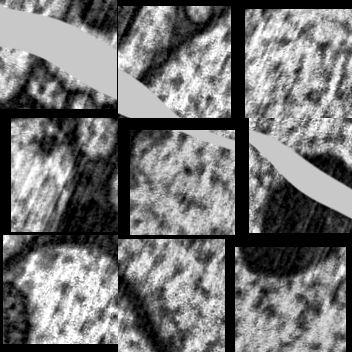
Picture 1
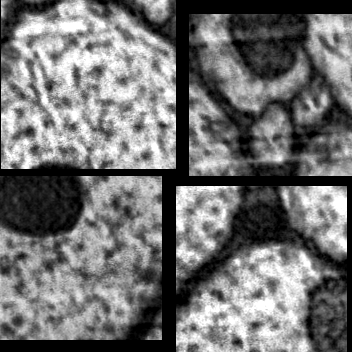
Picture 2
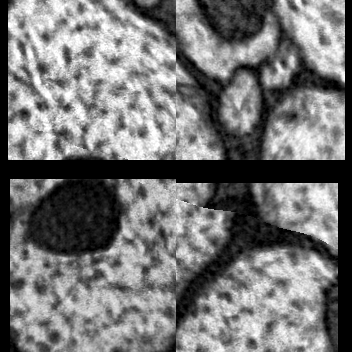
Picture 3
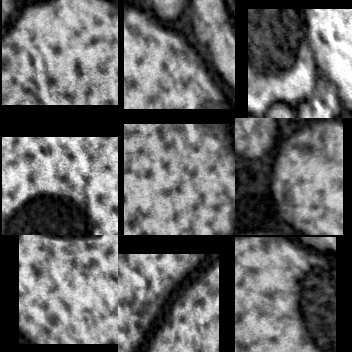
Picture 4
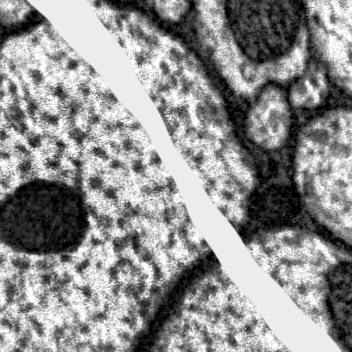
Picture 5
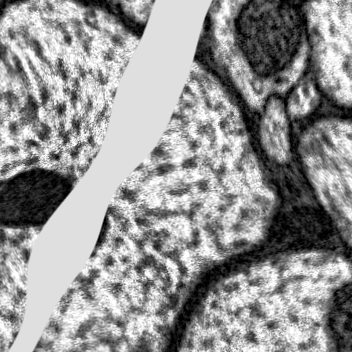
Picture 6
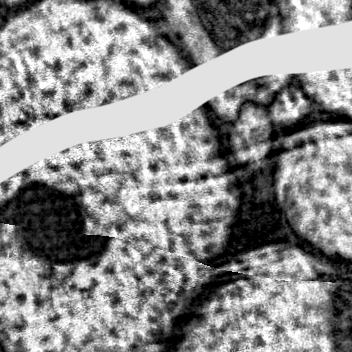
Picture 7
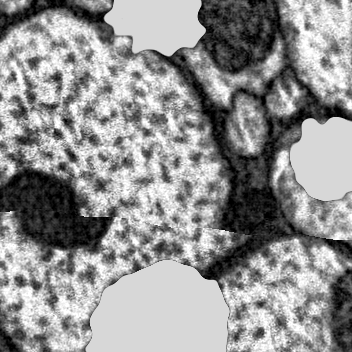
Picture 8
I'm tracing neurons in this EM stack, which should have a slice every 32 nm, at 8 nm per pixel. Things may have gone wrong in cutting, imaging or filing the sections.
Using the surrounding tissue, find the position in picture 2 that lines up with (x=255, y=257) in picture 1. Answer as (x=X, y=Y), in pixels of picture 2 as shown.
(x=68, y=218)

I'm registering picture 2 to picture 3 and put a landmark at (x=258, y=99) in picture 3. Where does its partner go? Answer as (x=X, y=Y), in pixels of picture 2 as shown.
(x=290, y=134)

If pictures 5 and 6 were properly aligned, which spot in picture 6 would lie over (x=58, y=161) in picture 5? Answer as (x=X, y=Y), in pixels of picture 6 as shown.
(x=60, y=153)

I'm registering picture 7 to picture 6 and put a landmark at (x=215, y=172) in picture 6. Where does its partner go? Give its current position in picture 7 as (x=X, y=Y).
(x=178, y=180)

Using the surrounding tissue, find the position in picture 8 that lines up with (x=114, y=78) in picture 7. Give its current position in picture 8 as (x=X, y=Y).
(x=117, y=98)

